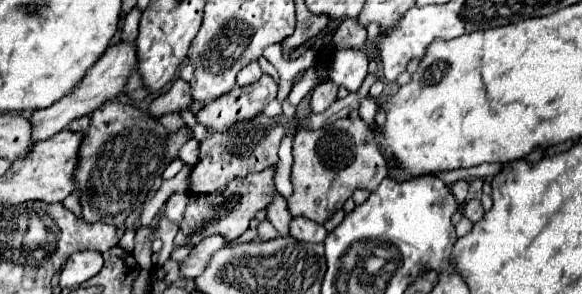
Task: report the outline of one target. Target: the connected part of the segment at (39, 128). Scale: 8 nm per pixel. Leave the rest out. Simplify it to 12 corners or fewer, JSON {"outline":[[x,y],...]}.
{"outline":[[120,41],[80,87],[28,117],[32,143],[122,95],[136,45]]}

